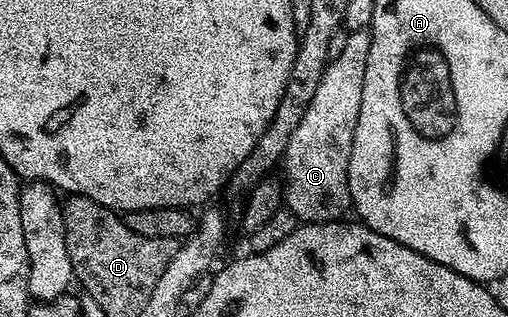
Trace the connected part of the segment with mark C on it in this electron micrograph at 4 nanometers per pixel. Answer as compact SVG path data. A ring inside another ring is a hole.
M367 29L351 31L346 40L346 48L342 48L340 54L335 55L329 61L328 67L324 70L322 76L322 84L318 84L318 92L314 92L314 100L308 105L308 111L306 116L302 116L302 124L298 124L298 128L294 132L294 136L290 140L290 144L286 148L284 157L282 159L282 170L284 166L284 174L288 177L288 187L284 186L282 190L282 198L286 203L287 209L291 211L301 223L307 224L310 222L335 222L345 217L344 213L349 213L350 199L348 196L348 157L352 151L352 141L354 140L354 132L356 131L356 125L358 124L358 112L362 108L362 84L364 83L364 77L366 76L366 64L368 63L368 57L370 56L370 44L372 43L371 33Z

